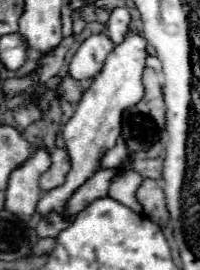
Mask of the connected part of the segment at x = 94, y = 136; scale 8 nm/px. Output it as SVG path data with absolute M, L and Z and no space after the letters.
M129 31L125 41L119 43L109 53L101 73L93 79L89 89L83 93L83 99L79 101L77 111L63 127L63 139L71 157L71 171L67 173L67 179L61 187L55 187L53 191L47 191L41 197L41 201L37 203L39 215L47 215L49 211L65 211L65 203L69 195L99 169L103 155L111 147L115 147L115 141L121 135L121 113L143 97L141 73L145 69L145 57L147 57L145 45L147 41L141 35Z

